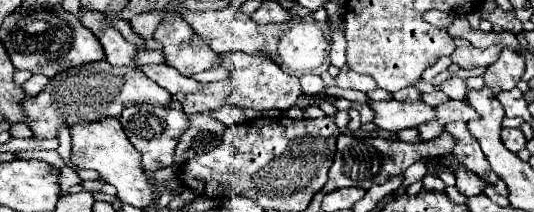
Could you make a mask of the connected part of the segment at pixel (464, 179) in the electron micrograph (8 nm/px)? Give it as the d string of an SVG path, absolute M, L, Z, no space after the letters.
M464 166L458 168L456 180L458 180L458 182L456 182L458 190L460 190L462 194L466 194L466 196L478 194L478 192L482 192L482 188L484 188L484 180L482 180L478 174L468 172L468 168L464 168Z

